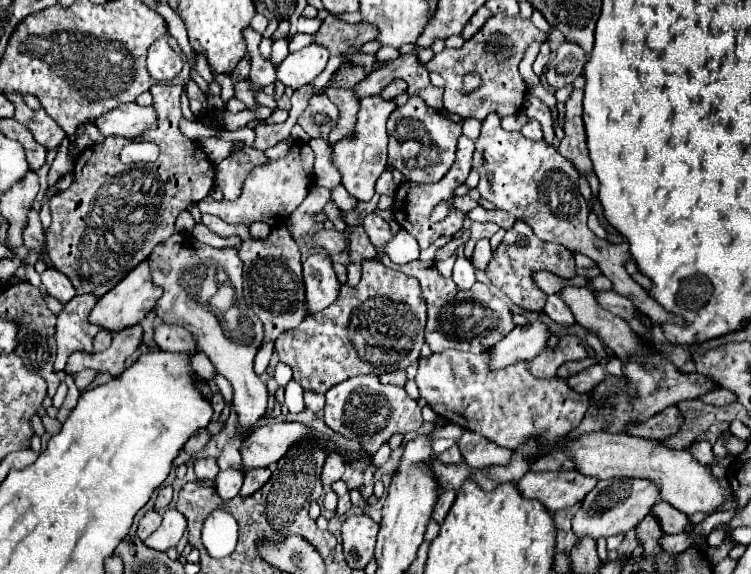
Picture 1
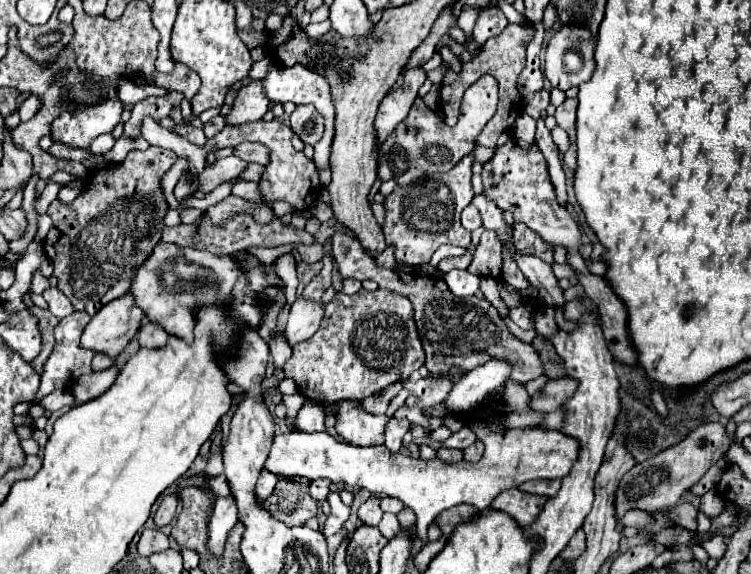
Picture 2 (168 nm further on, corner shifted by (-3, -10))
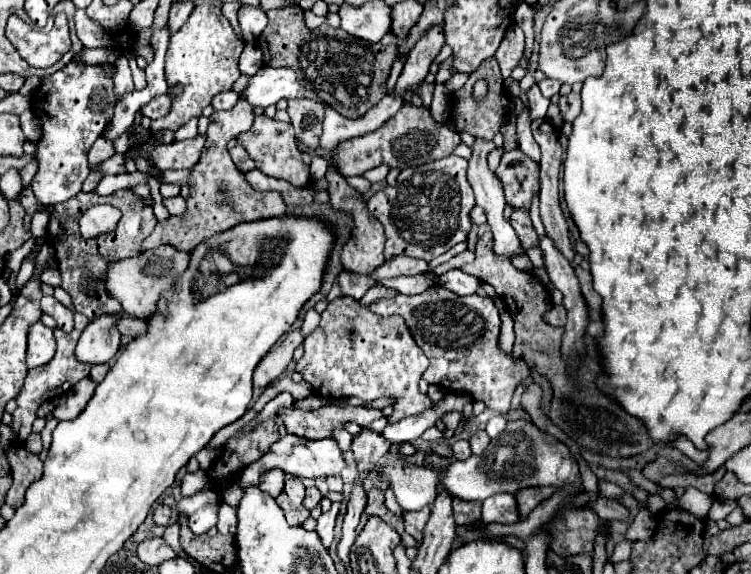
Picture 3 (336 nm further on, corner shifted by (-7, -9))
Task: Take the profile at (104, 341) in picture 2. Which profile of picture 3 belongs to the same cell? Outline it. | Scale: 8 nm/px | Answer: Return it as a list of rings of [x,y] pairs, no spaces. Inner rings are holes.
[[[98,317],[88,323],[88,327],[82,331],[82,337],[76,345],[74,357],[80,363],[88,365],[98,365],[98,363],[108,363],[118,347],[120,347],[120,333],[114,329],[116,317]]]

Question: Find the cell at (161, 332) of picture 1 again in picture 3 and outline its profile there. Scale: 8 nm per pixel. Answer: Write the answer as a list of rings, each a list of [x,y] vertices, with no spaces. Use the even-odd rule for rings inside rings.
[[[120,315],[118,321],[116,321],[116,329],[120,329],[120,335],[124,339],[134,339],[134,337],[146,333],[146,321],[134,319],[134,317],[128,317],[128,315]]]

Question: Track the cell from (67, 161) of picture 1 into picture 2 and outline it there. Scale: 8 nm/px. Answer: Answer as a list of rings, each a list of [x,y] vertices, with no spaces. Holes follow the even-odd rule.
[[[47,213],[42,214],[38,218],[38,230],[34,237],[34,241],[38,242],[39,244],[44,243],[44,240],[51,226],[52,226],[51,218],[48,216]]]

